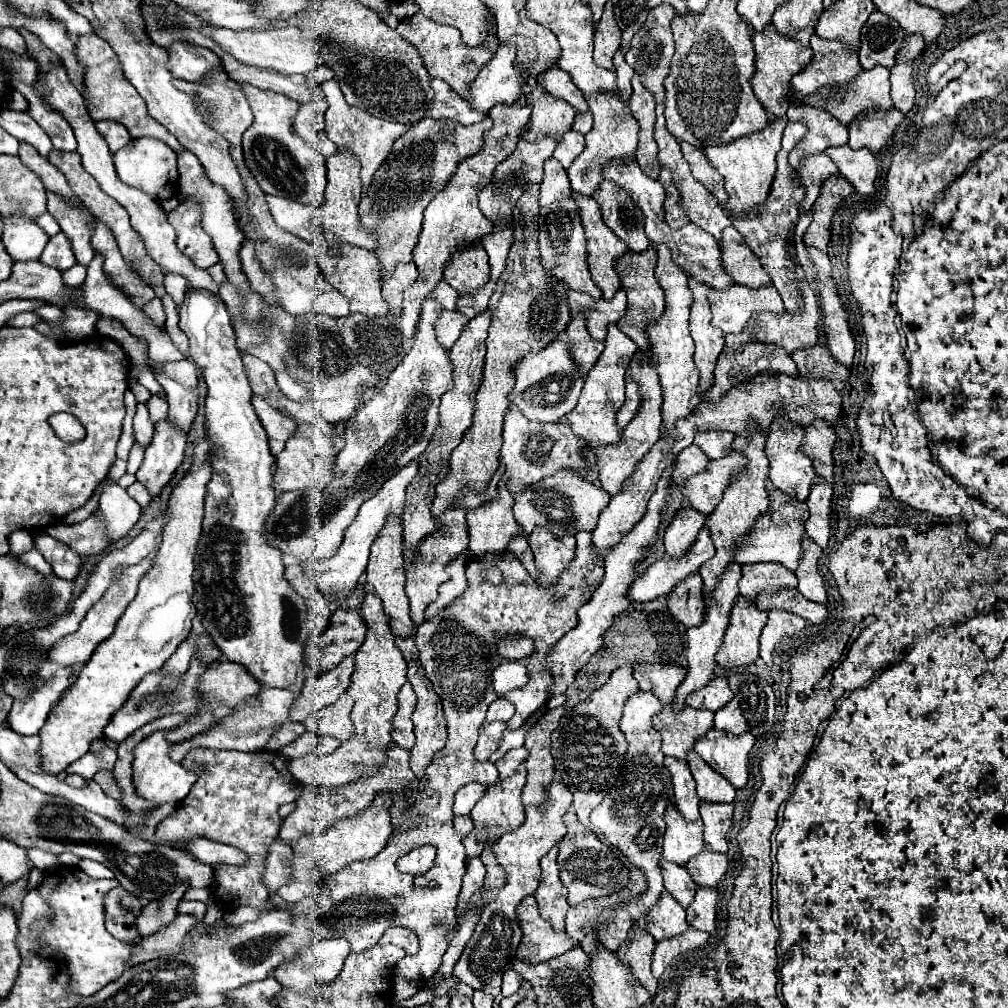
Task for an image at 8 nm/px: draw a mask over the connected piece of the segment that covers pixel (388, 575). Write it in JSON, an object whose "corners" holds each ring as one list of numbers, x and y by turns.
{"corners":[[388,521,384,529,380,531,380,537,376,537,376,543,372,543,370,559,366,567,366,585,368,589,382,599,384,613,390,617,392,633,396,637,408,637,414,629,412,619,408,617,408,597,404,593,404,547,402,547,402,525,400,521]]}

